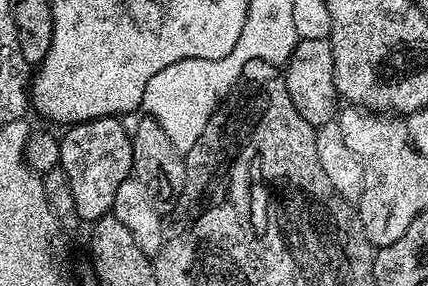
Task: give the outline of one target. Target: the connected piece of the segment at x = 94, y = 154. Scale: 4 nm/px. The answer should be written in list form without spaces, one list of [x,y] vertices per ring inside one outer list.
[[[117,117],[93,118],[87,122],[75,122],[69,127],[66,135],[58,138],[60,148],[60,165],[64,172],[68,172],[68,184],[72,184],[72,201],[76,204],[76,212],[84,223],[93,224],[100,218],[105,218],[113,211],[116,200],[116,188],[124,184],[126,178],[131,177],[132,164],[132,134],[129,129],[121,126]]]

